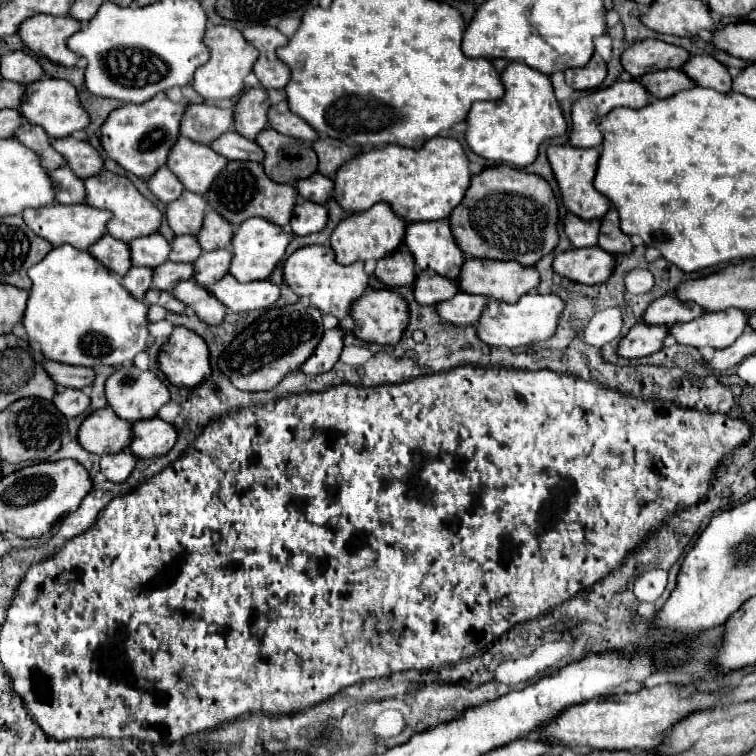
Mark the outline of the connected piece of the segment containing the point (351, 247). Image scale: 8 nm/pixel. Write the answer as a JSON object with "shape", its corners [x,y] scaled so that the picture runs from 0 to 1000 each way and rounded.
{"shape":[[[495,270],[492,275],[487,275],[487,280],[471,280],[471,286],[455,288],[439,307],[437,325],[442,328],[444,344],[450,349],[503,344],[532,325],[537,299],[540,296],[534,296],[534,291],[524,291],[524,286],[519,286],[519,275],[513,275],[513,270]]]}

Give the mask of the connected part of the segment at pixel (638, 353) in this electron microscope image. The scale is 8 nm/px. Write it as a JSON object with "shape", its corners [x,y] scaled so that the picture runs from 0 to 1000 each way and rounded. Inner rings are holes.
{"shape":[[[841,429],[817,455],[817,468],[825,474],[849,474],[870,466],[884,444],[884,431]]]}

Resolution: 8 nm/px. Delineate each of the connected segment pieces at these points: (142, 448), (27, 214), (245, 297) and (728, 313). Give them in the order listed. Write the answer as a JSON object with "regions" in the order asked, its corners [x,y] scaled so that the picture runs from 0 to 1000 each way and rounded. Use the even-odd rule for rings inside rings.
{"regions":[[[[209,550],[201,556],[183,556],[177,561],[177,579],[172,595],[183,606],[217,603],[235,582],[235,566]]],[[[69,270],[58,275],[37,275],[32,278],[32,294],[56,315],[69,320],[69,325],[95,323],[103,331],[116,331],[132,312],[140,310],[140,296],[148,288],[148,280],[138,280],[132,275],[122,275],[116,270]]],[[[307,362],[288,370],[278,386],[307,413],[357,407],[370,394],[370,378],[365,378],[360,370],[315,373]]],[[[963,407],[958,413],[937,413],[913,426],[897,426],[886,434],[886,444],[905,458],[960,460],[989,437],[992,413]]]]}

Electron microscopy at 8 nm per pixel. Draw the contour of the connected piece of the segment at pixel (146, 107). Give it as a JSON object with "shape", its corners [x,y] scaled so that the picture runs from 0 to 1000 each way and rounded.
{"shape":[[[217,122],[201,127],[201,132],[193,132],[190,138],[164,138],[143,153],[138,169],[132,172],[140,204],[164,225],[196,238],[209,222],[220,220],[222,201],[238,183],[238,159],[243,153],[243,143],[246,138],[228,135]]]}

